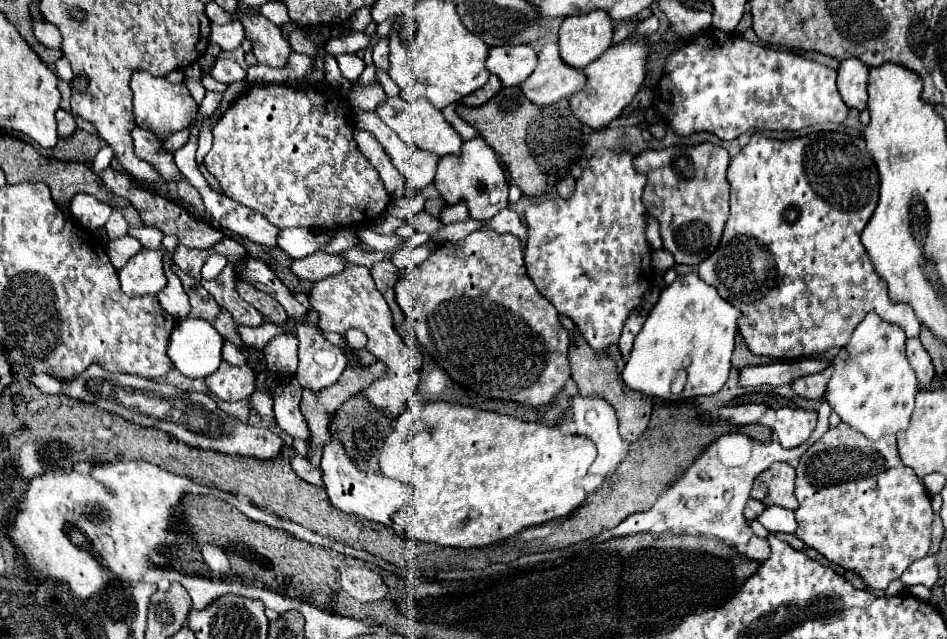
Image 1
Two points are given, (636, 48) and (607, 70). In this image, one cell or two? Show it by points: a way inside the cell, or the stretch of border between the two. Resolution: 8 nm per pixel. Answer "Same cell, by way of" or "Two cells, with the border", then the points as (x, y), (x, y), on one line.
Same cell, by way of (623, 65)

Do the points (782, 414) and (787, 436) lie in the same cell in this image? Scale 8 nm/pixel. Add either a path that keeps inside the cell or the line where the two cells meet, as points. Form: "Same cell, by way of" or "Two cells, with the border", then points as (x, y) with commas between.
Same cell, by way of (787, 425), (784, 435)

